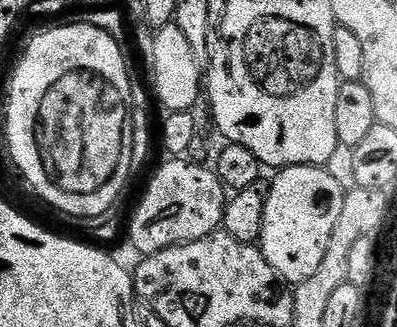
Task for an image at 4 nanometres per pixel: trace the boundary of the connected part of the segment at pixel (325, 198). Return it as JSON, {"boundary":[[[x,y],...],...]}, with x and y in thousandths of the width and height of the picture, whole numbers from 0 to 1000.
{"boundary":[[[743,502],[703,517],[688,538],[685,566],[670,575],[675,602],[650,755],[708,856],[743,875],[771,862],[811,813],[831,716],[841,716],[841,688],[861,654],[869,587],[816,508]]]}

